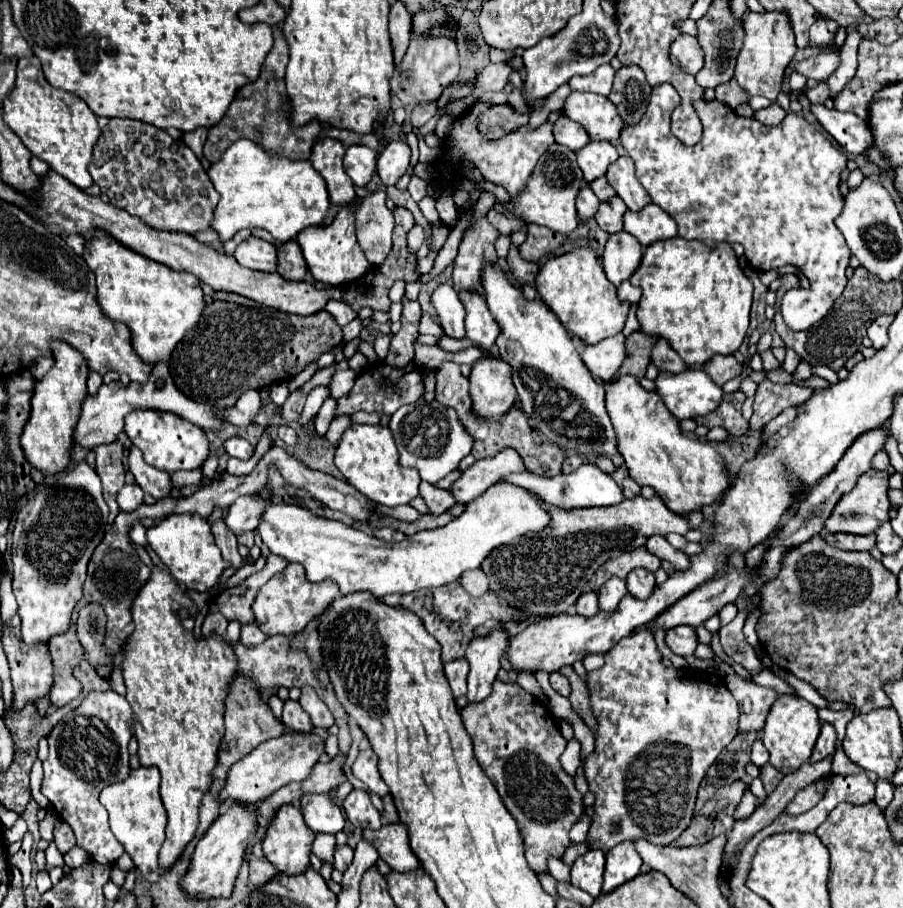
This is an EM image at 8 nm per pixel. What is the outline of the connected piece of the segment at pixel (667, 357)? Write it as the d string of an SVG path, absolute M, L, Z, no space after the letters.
M660 339L652 351L652 363L660 369L660 371L670 371L670 373L680 373L684 369L688 369L684 365L684 361L680 359L680 355L668 345L666 339Z

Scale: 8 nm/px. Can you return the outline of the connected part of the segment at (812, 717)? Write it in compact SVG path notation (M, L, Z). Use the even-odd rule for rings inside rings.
M780 695L770 709L766 727L762 731L764 747L770 753L770 765L774 765L782 773L796 771L802 763L810 759L818 735L820 735L818 707L814 707L812 703L808 703L798 695Z

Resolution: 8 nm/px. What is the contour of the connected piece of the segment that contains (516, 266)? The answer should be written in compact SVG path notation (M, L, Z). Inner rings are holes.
M510 247L506 261L508 261L508 267L510 267L512 275L516 277L516 281L522 281L522 285L534 285L534 277L538 273L538 265L536 263L520 259L516 247Z

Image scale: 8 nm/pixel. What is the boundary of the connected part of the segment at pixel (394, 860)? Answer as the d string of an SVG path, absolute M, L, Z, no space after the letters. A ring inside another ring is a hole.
M388 823L388 825L382 825L378 831L372 831L372 829L364 831L364 839L372 841L382 861L386 861L394 871L410 873L420 869L420 861L412 853L406 841L406 835L408 831L404 823Z

